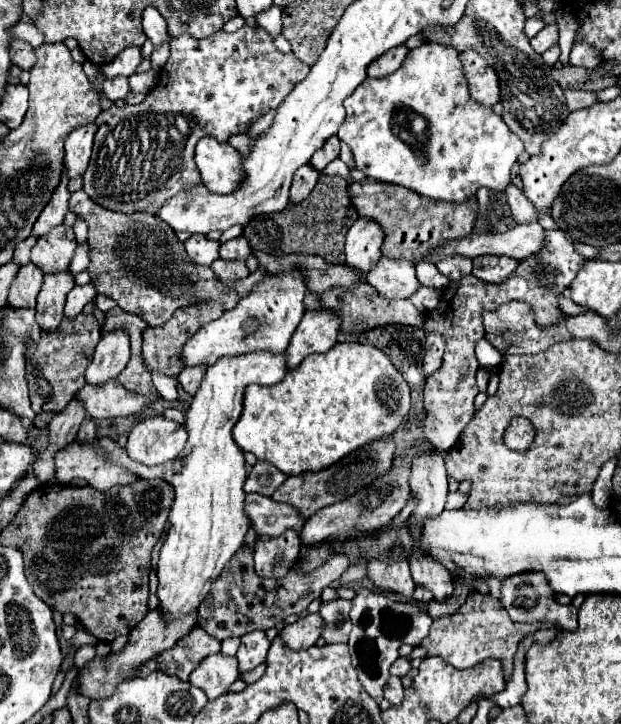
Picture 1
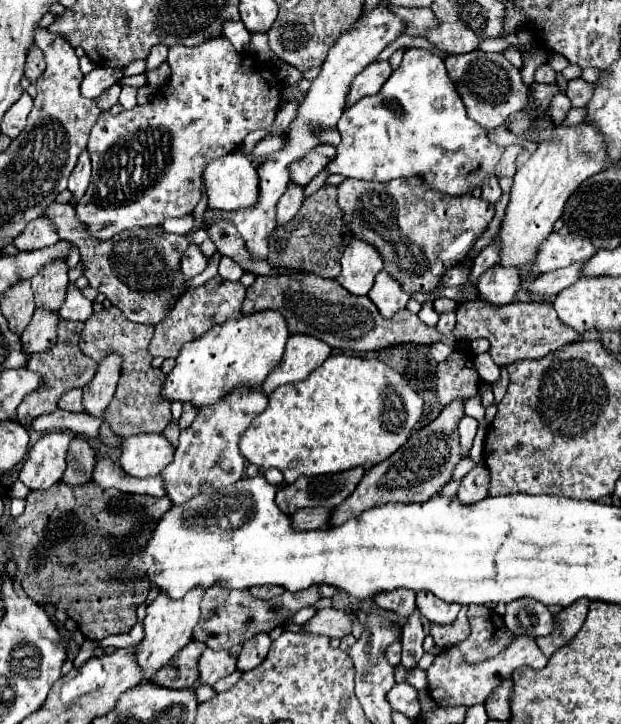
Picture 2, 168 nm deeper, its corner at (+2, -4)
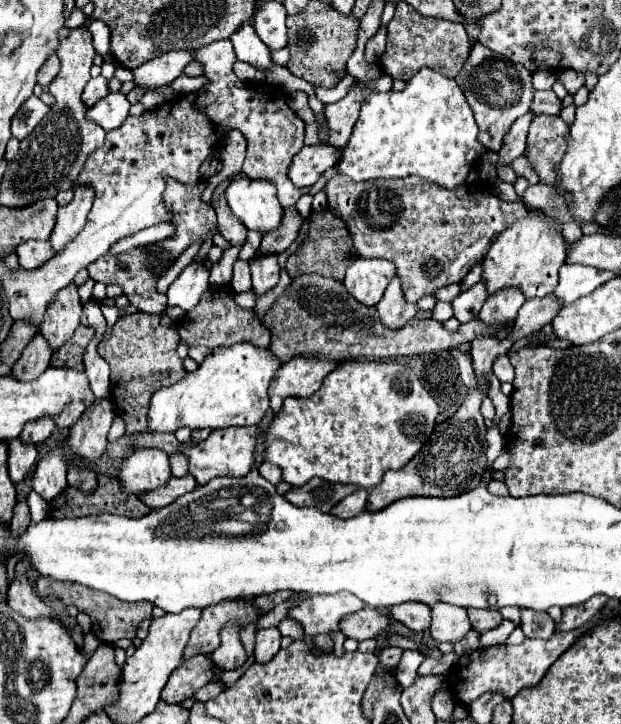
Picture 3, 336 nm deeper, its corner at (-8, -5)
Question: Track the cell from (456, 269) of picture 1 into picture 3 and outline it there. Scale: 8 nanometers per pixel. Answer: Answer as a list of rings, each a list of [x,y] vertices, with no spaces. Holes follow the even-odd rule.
[[[454,283],[450,287],[442,287],[436,291],[436,299],[438,301],[452,301],[456,295],[460,293],[460,283]]]

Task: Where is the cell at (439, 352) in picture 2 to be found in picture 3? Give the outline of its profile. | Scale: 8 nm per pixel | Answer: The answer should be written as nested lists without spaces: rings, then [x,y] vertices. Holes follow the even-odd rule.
[[[456,347],[450,349],[450,355],[452,355],[452,357],[456,359],[456,363],[458,363],[458,373],[460,373],[462,381],[464,381],[466,385],[472,383],[476,377],[474,377],[474,369],[472,369],[472,359],[470,359],[470,355],[458,351]]]

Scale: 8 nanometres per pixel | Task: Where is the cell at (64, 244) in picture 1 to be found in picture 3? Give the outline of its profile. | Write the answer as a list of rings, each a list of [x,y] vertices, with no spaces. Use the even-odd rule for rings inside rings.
[[[70,283],[70,287],[62,287],[62,291],[54,295],[54,303],[46,309],[46,319],[40,327],[40,333],[48,339],[52,349],[58,349],[72,337],[74,329],[80,325],[80,313],[82,303],[78,297],[78,287]]]

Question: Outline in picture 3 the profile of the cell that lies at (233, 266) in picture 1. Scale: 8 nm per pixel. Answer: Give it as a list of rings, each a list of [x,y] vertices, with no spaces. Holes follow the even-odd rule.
[[[222,291],[222,293],[208,293],[200,299],[200,303],[184,315],[184,319],[176,325],[176,331],[180,335],[180,341],[188,345],[188,357],[192,357],[196,363],[202,363],[204,357],[214,347],[230,347],[240,341],[248,341],[258,347],[270,345],[270,331],[258,321],[258,315],[254,309],[242,309],[234,301],[234,291]]]

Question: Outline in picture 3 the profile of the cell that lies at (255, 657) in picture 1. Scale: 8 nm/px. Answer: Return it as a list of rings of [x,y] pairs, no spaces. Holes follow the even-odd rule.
[[[276,627],[258,629],[256,631],[256,649],[254,649],[256,663],[268,663],[278,653],[280,639],[282,639],[282,635]]]

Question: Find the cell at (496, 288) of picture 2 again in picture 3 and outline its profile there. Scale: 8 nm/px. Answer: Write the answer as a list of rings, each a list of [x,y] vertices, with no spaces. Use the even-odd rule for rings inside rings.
[[[506,287],[506,291],[496,291],[486,299],[478,317],[488,325],[510,323],[516,319],[518,309],[524,305],[524,301],[526,297],[522,291],[518,291],[518,287]]]

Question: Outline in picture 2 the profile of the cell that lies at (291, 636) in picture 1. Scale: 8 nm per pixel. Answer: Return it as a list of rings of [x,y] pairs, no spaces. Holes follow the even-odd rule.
[[[324,608],[316,612],[302,628],[306,634],[326,634],[330,638],[344,638],[352,632],[352,614],[338,608]]]

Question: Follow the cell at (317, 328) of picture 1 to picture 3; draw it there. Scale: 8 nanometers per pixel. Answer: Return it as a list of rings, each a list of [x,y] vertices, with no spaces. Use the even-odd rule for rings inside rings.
[[[292,357],[288,363],[284,363],[278,373],[274,375],[274,381],[270,381],[268,397],[270,407],[274,413],[280,411],[286,397],[310,397],[322,387],[322,381],[330,371],[336,369],[338,363],[332,359],[322,357]]]

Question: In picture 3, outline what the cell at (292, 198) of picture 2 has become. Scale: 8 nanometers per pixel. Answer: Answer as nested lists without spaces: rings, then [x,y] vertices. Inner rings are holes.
[[[296,207],[284,209],[280,227],[274,231],[268,231],[264,235],[258,253],[282,253],[282,251],[286,251],[292,245],[292,241],[298,237],[302,223],[304,223],[304,219],[296,211]]]

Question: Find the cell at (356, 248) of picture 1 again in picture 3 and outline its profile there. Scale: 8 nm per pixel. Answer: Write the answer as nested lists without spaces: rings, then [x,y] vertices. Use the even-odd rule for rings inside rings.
[[[354,259],[344,277],[344,287],[348,293],[364,305],[376,305],[382,299],[382,293],[390,279],[394,277],[396,267],[388,259]]]

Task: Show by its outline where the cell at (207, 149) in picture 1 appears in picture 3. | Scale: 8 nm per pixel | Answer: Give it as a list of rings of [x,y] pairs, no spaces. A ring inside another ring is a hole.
[[[240,171],[230,179],[224,197],[232,213],[248,229],[266,233],[280,225],[284,209],[276,199],[274,183],[266,179],[250,179]]]

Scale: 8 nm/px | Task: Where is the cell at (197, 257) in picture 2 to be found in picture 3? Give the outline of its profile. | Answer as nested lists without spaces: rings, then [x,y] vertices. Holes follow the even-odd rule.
[[[192,261],[170,285],[166,293],[168,305],[176,305],[182,307],[184,311],[190,311],[206,291],[208,291],[208,269],[204,263]]]

